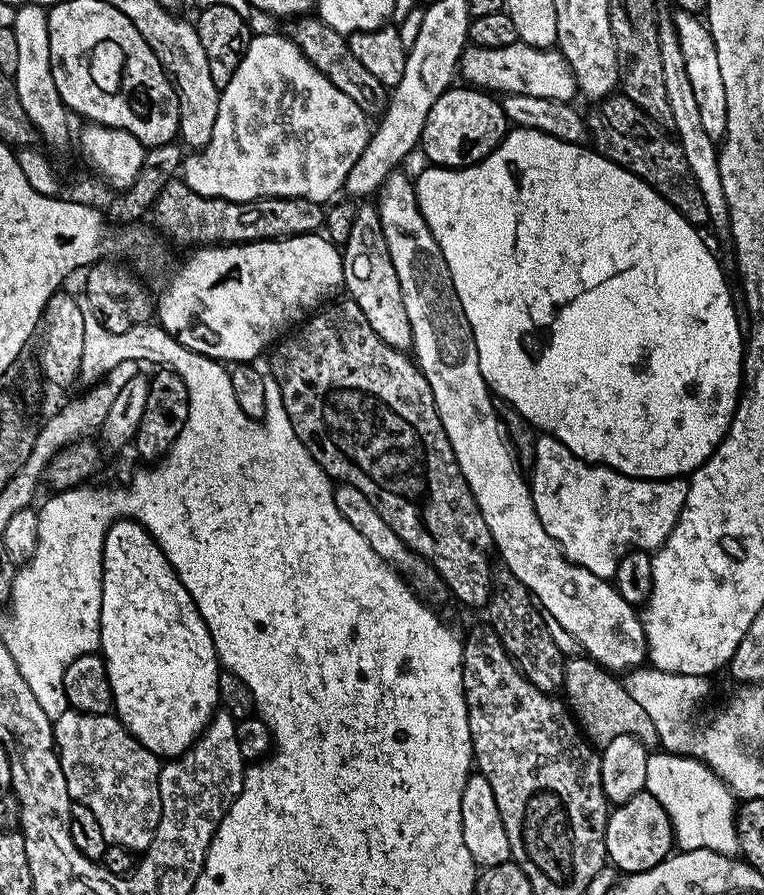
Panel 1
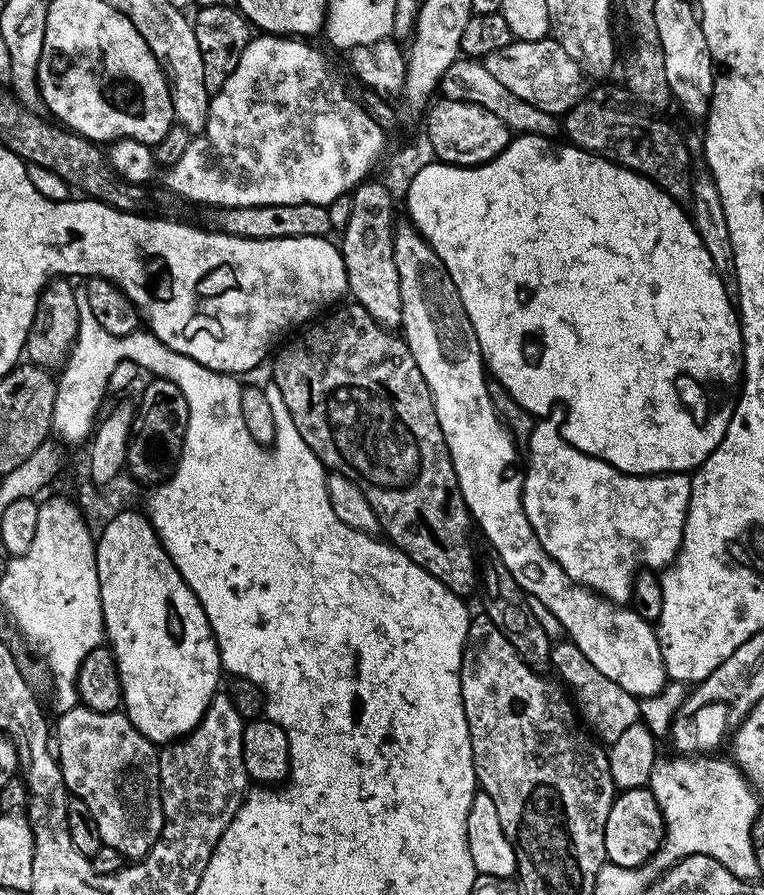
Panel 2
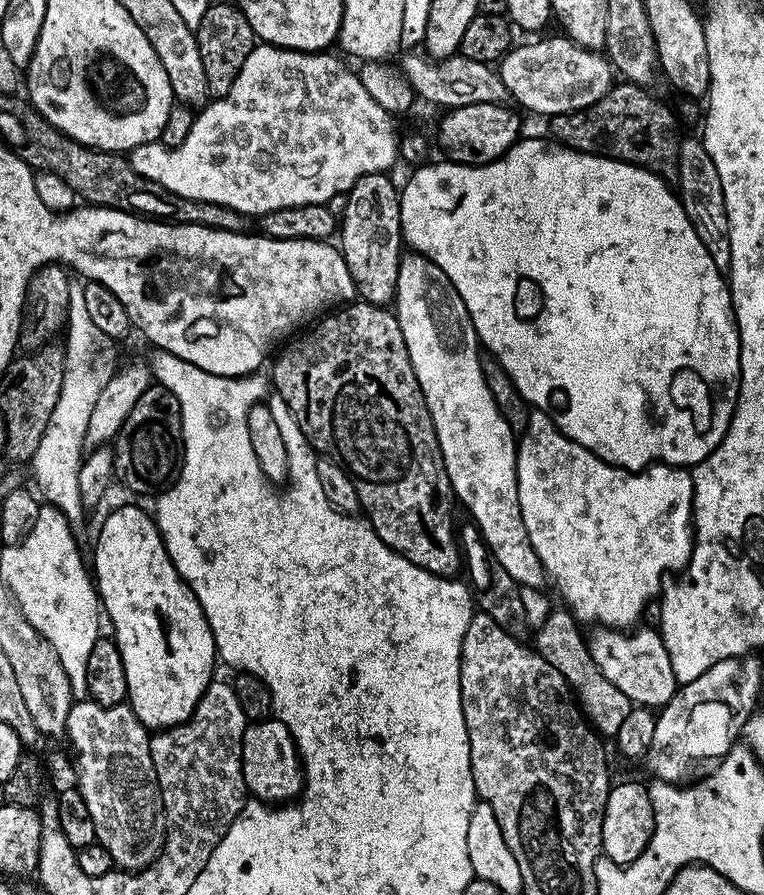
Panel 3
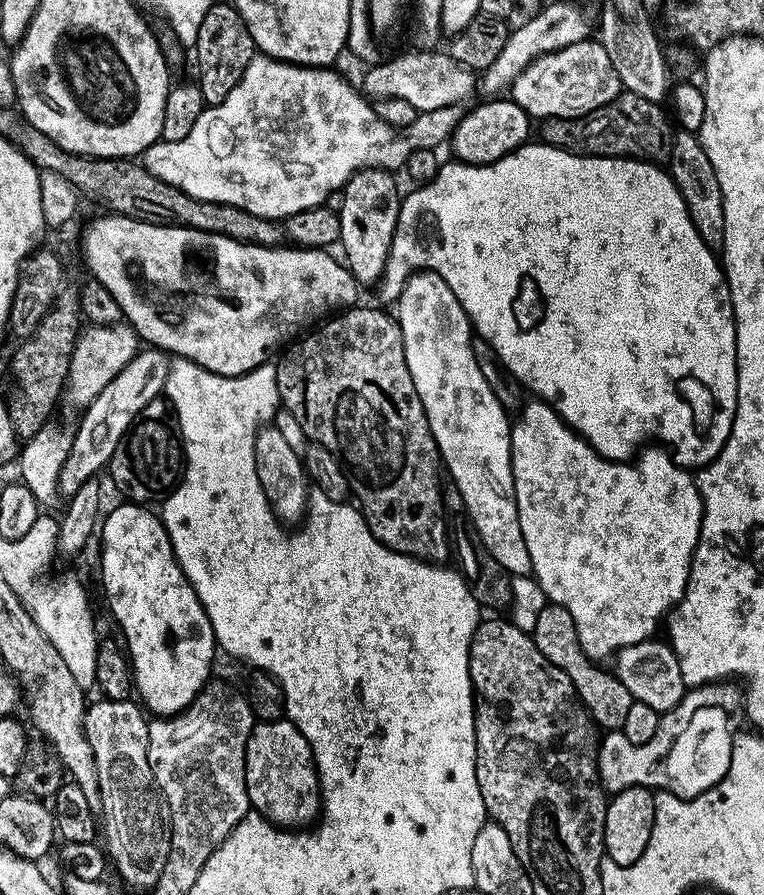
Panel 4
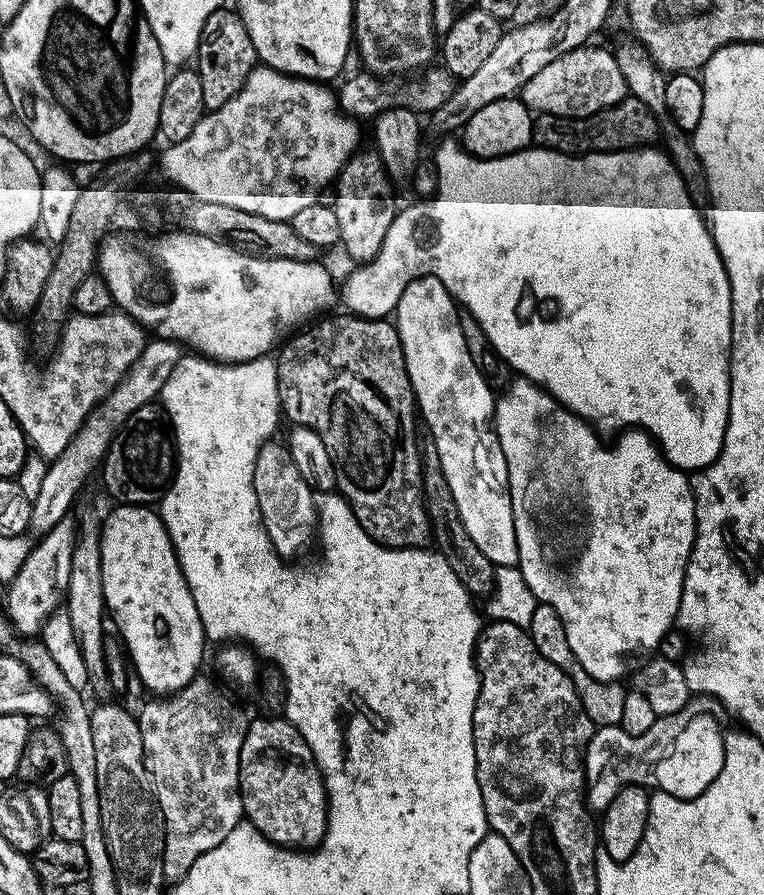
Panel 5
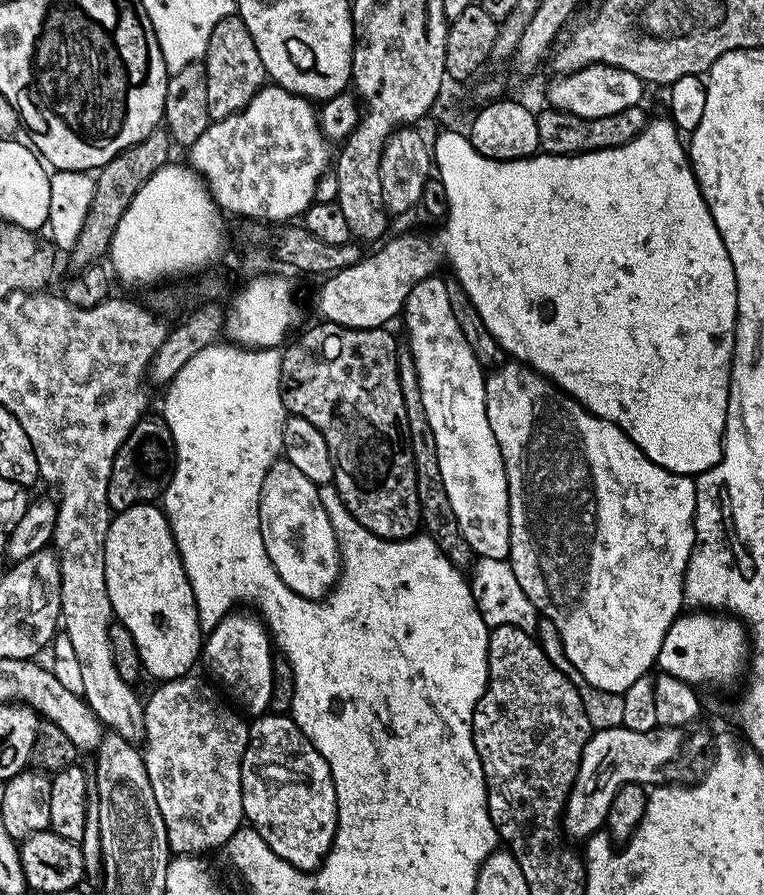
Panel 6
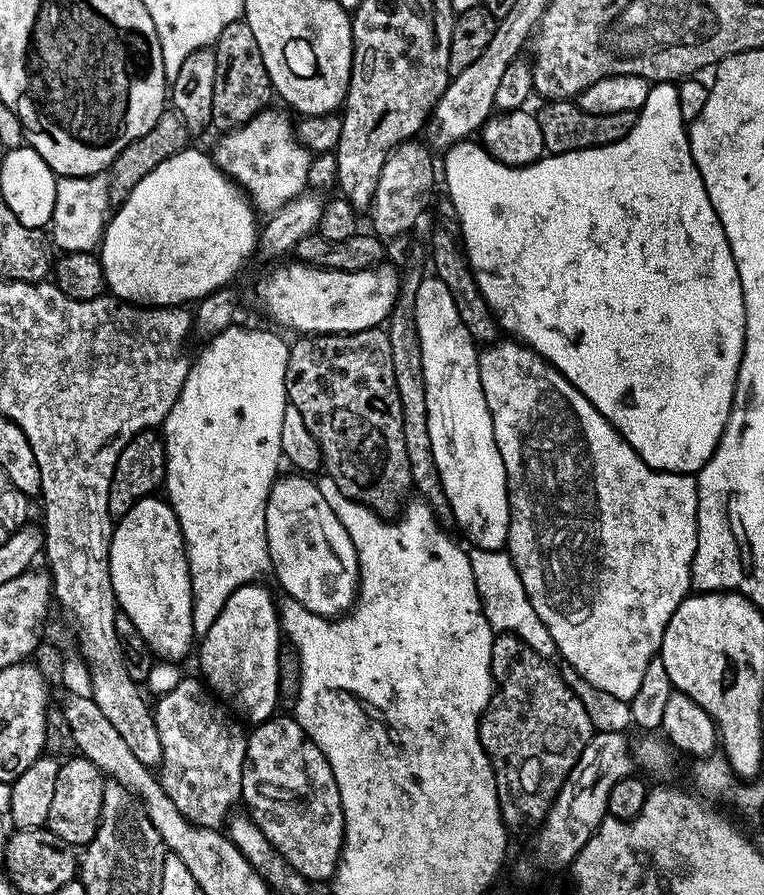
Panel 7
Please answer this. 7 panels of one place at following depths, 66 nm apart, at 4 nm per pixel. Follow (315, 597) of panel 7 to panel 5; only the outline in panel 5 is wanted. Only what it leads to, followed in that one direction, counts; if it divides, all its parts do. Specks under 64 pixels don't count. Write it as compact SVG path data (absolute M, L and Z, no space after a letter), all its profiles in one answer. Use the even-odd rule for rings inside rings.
M273 438L267 444L260 447L258 462L254 470L254 490L258 494L258 506L260 507L260 520L264 523L266 534L274 546L276 552L285 561L295 561L295 556L300 556L308 547L313 547L318 536L318 500L314 495L311 484L302 478L302 470L294 464L294 458L288 453L287 443Z

